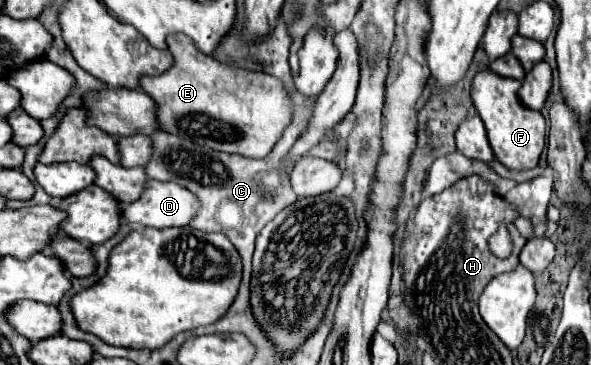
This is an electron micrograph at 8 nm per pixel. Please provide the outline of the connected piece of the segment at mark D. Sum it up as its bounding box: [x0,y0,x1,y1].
[121,181,199,229]

